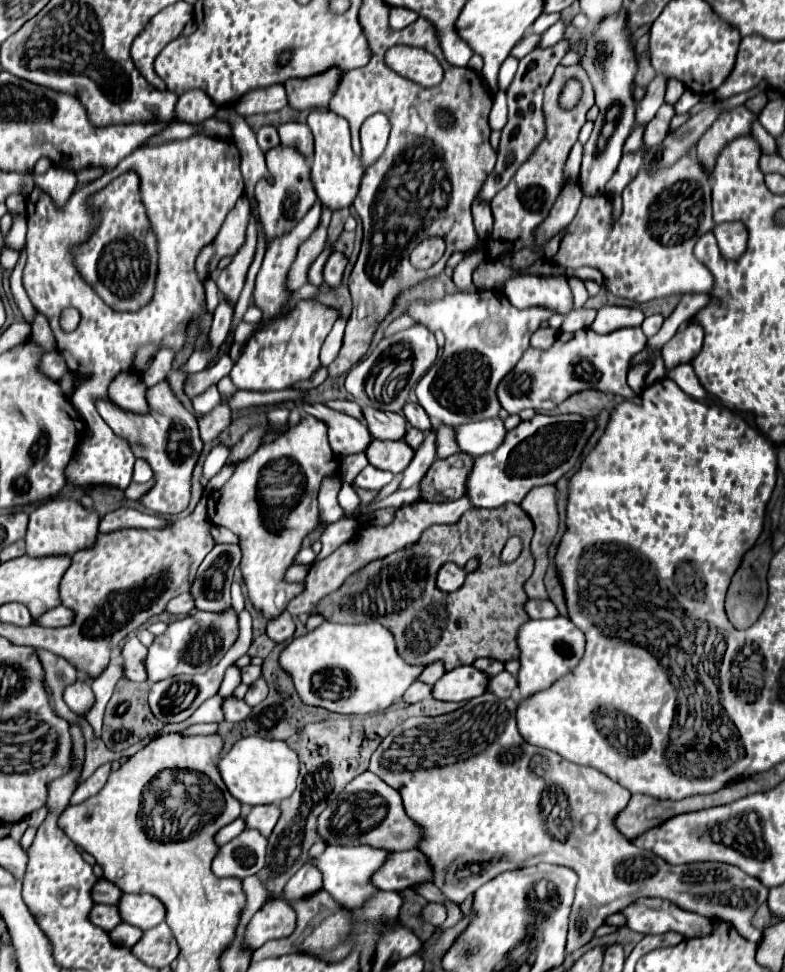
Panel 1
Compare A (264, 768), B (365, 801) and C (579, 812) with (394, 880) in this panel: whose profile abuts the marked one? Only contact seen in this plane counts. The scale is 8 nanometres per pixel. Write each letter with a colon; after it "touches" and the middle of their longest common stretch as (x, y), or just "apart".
A: apart
B: touches (401, 850)
C: touches (426, 861)

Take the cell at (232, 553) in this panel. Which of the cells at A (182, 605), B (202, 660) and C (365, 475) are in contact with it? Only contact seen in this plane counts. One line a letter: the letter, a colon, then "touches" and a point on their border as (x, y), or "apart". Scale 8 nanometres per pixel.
A: touches (192, 598)
B: touches (215, 611)
C: apart

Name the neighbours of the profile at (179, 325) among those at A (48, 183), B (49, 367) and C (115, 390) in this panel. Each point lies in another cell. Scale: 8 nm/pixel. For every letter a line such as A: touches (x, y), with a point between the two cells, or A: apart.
A: touches (54, 203)
B: touches (64, 359)
C: touches (114, 377)

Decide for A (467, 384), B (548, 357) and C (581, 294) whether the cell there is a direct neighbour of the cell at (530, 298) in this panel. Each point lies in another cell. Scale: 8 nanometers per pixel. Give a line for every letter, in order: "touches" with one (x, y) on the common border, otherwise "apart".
A: touches (525, 307)
B: apart
C: touches (572, 294)

